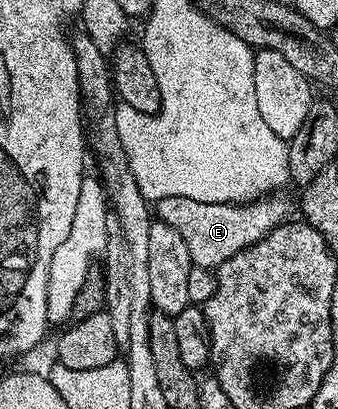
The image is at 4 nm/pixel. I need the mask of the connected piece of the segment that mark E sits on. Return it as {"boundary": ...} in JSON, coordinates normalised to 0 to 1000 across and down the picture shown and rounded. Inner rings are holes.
{"boundary":[[[497,479],[462,496],[462,523],[476,540],[521,557],[533,577],[544,577],[571,648],[633,660],[663,645],[663,636],[698,626],[698,616],[722,616],[737,601],[781,587],[805,557],[831,553],[861,531],[855,499],[822,482],[834,479],[778,479],[725,499],[615,499],[556,479]]]}

